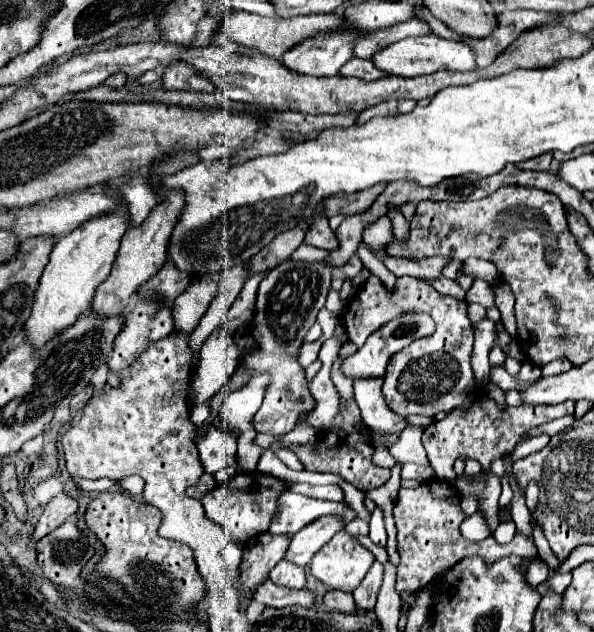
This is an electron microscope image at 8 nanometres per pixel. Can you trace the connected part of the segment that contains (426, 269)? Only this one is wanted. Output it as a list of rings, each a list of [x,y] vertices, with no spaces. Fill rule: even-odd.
[[[435,256],[435,258],[423,258],[423,260],[399,260],[399,258],[385,258],[385,266],[391,268],[395,276],[415,276],[423,280],[437,280],[443,272],[443,268],[449,264],[451,258]]]

